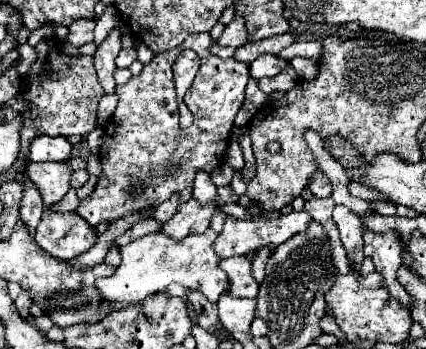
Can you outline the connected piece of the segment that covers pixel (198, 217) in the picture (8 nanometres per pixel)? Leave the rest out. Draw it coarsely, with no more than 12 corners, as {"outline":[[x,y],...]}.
{"outline":[[197,200],[179,210],[161,226],[173,240],[203,234],[209,228],[215,204]]}

